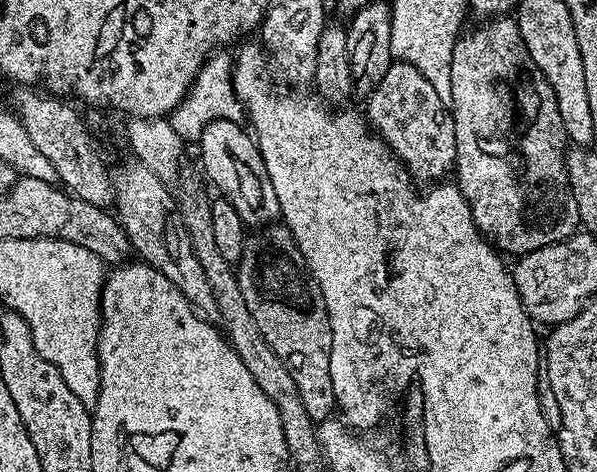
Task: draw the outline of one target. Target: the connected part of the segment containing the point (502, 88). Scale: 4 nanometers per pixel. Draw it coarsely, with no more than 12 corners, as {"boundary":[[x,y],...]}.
{"boundary":[[517,21],[459,37],[453,173],[503,255],[580,226]]}

